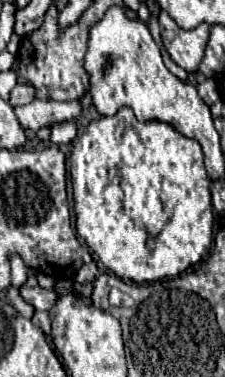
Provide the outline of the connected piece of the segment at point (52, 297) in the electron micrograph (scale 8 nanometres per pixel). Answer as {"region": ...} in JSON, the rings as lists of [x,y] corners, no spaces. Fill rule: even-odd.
{"region":[[[36,286],[36,288],[20,288],[20,294],[22,294],[22,298],[26,298],[36,310],[50,310],[54,304],[56,304],[56,300],[60,298],[60,294],[54,290],[54,288],[50,288],[50,290],[46,290],[46,288],[40,288],[40,286]]]}

